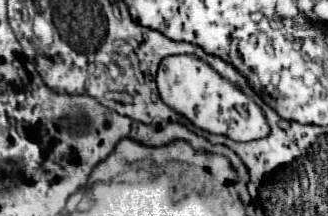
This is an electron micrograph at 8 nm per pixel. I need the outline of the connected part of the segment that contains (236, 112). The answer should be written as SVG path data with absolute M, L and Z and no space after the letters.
M194 55L166 57L160 63L156 83L162 101L166 101L168 107L174 109L178 115L190 119L190 123L198 129L216 135L226 135L234 141L262 139L270 131L262 109L250 97L246 97L236 85L222 79L218 73L214 73L206 63L202 63Z

